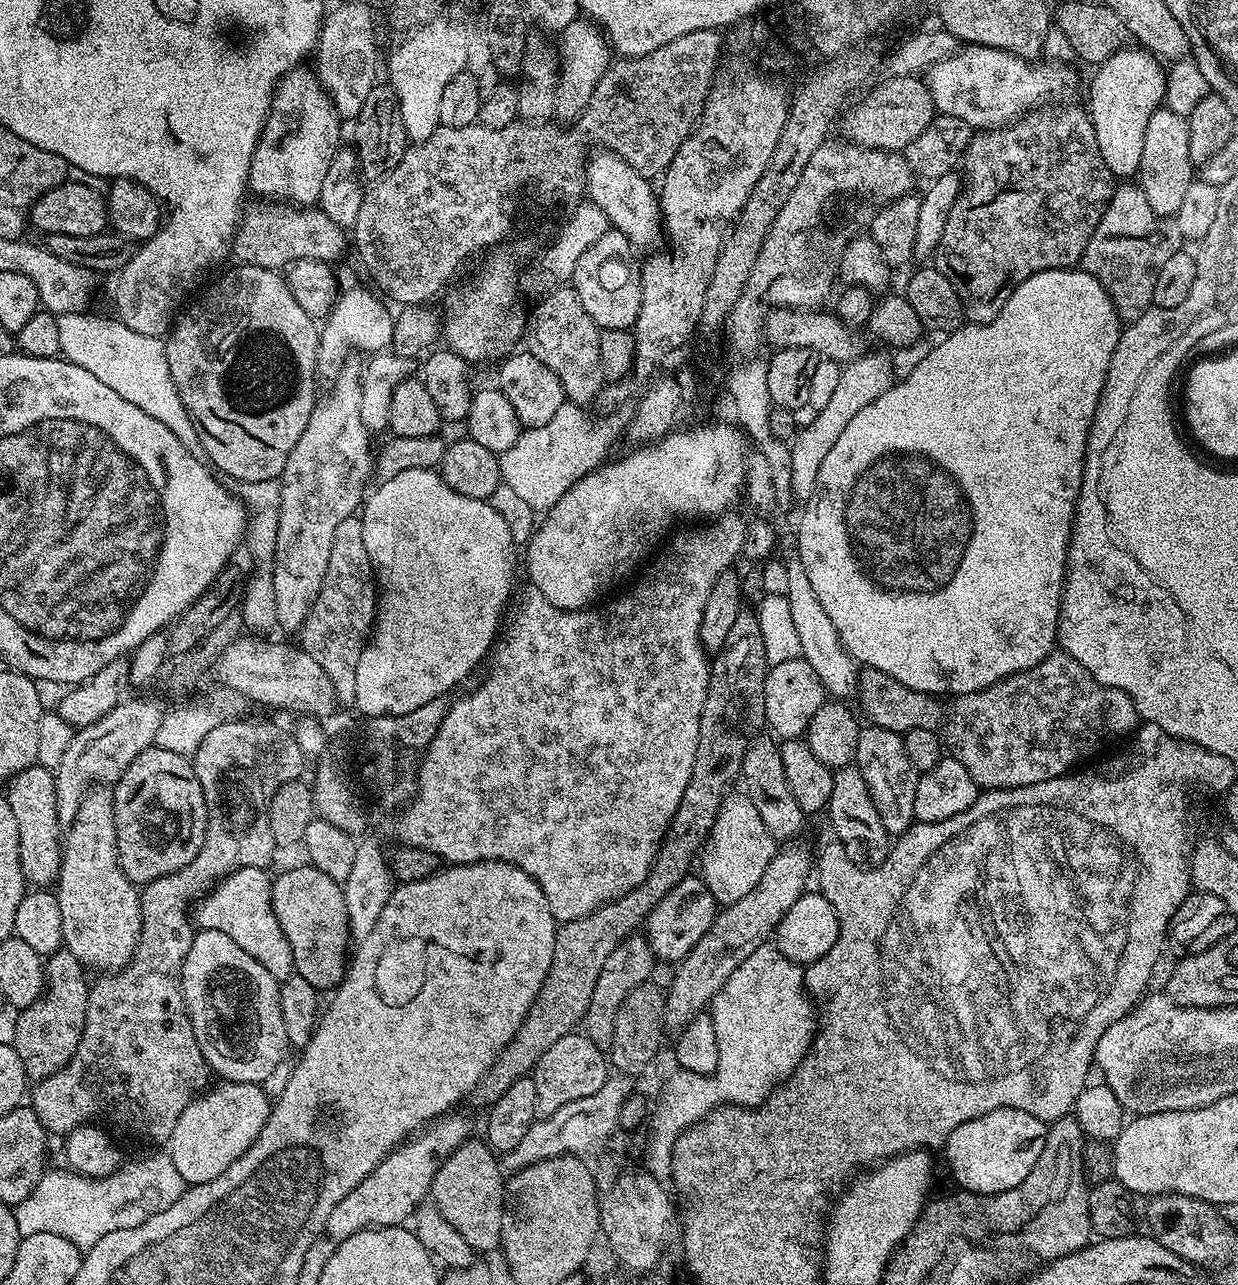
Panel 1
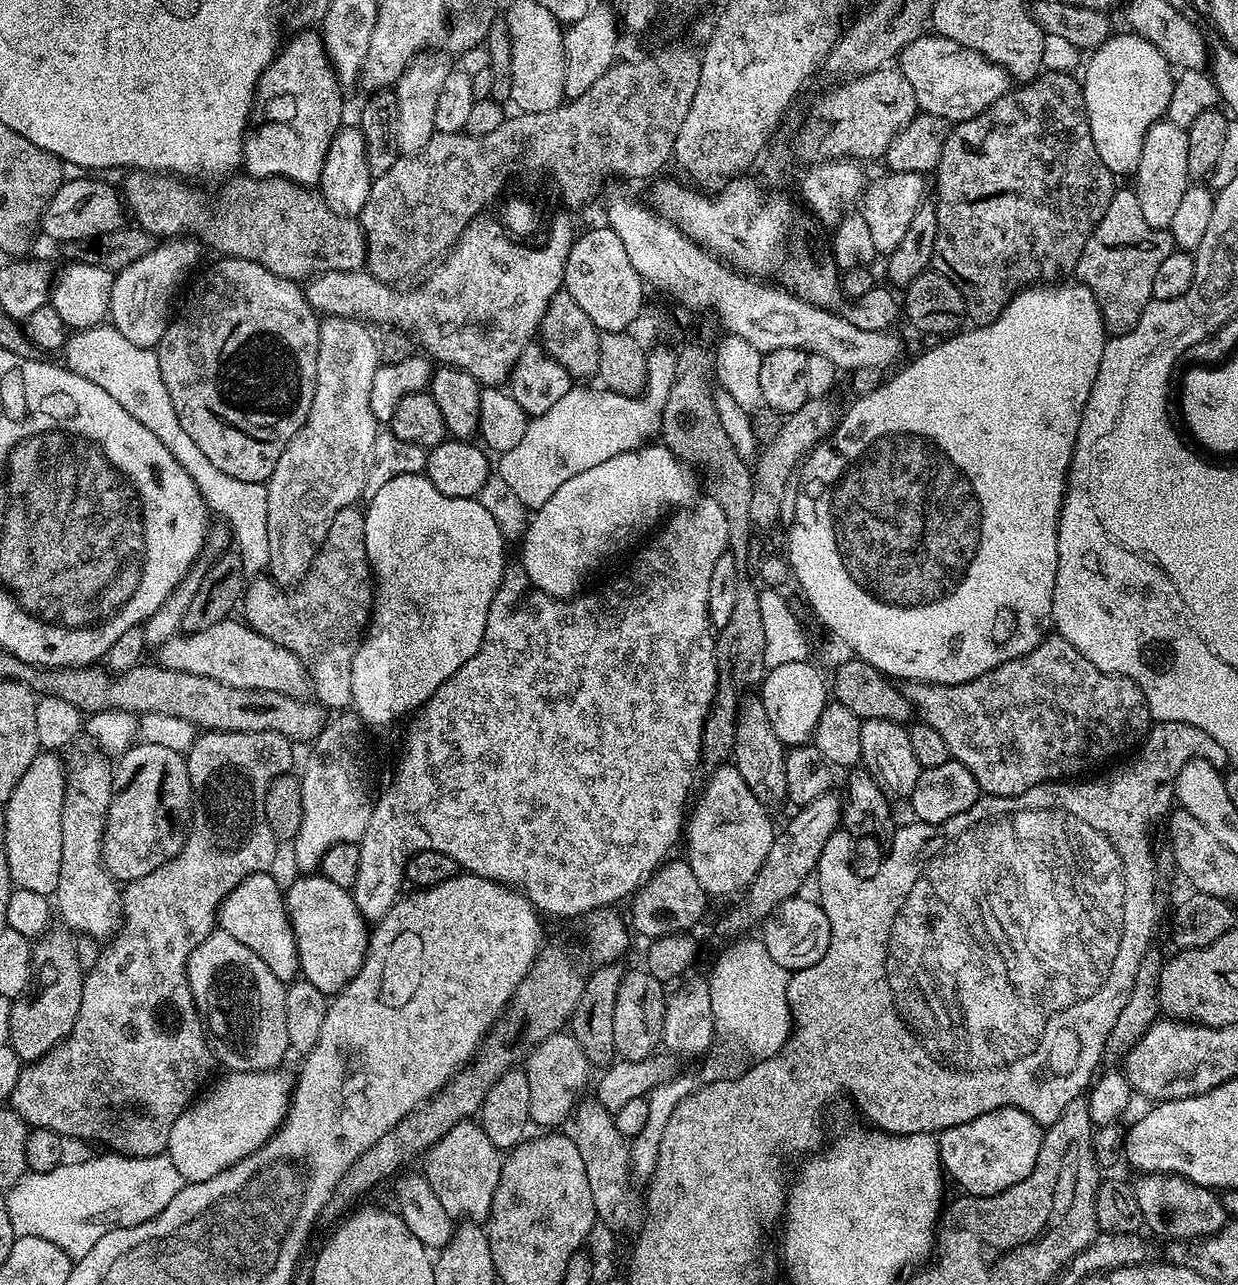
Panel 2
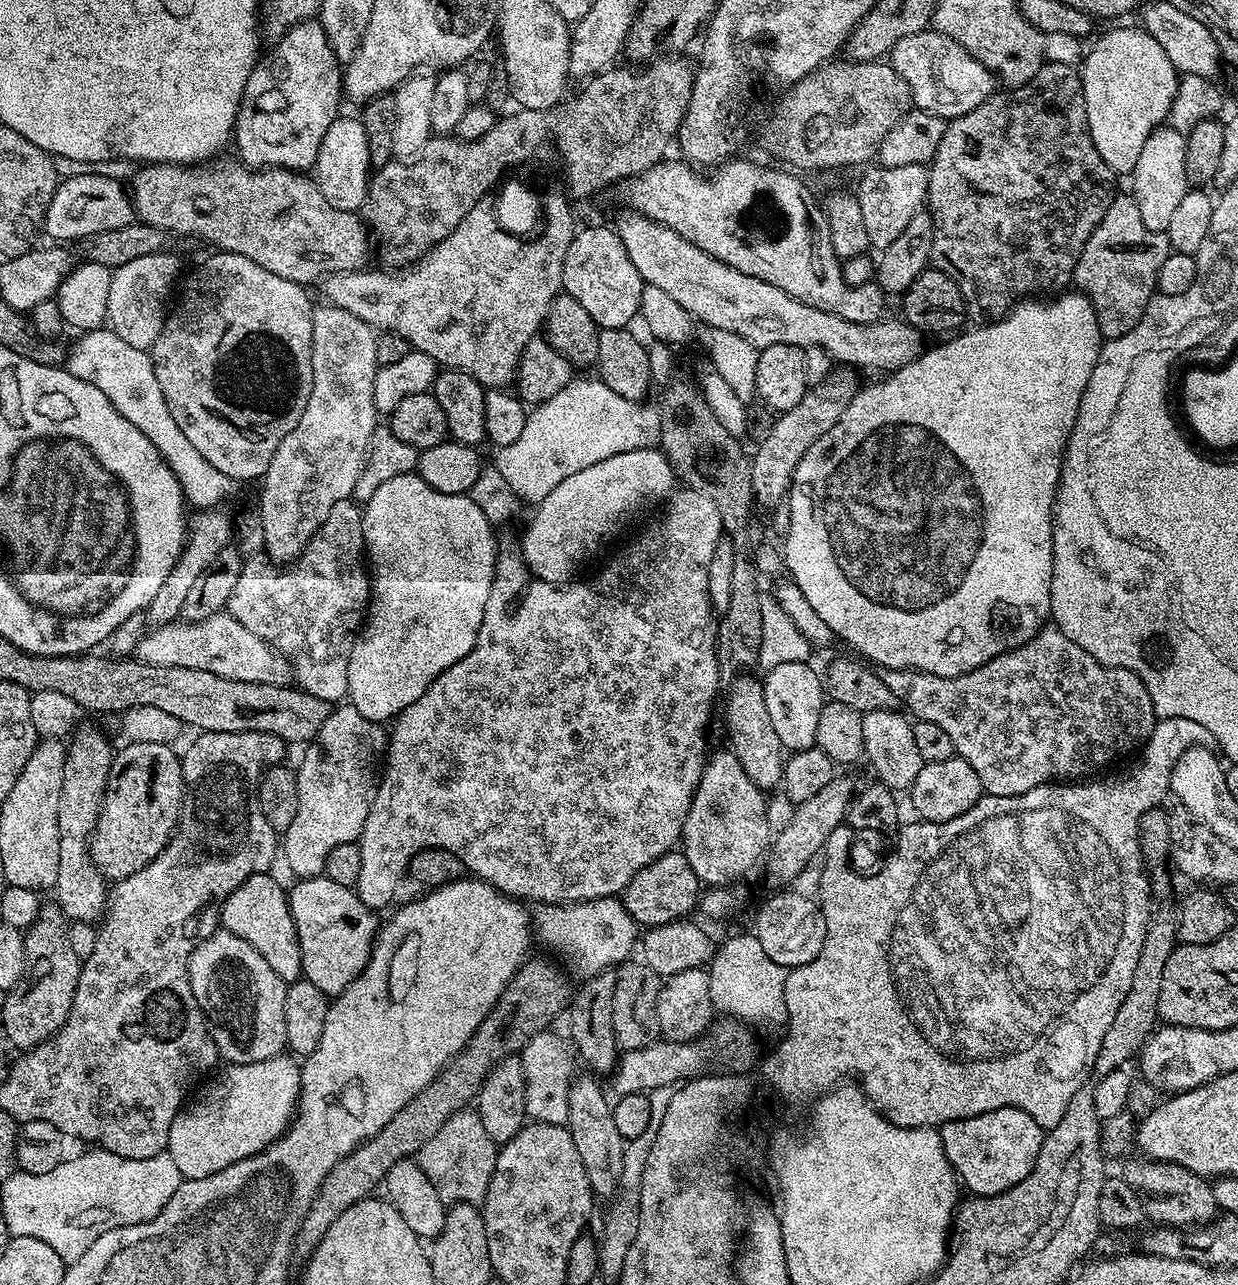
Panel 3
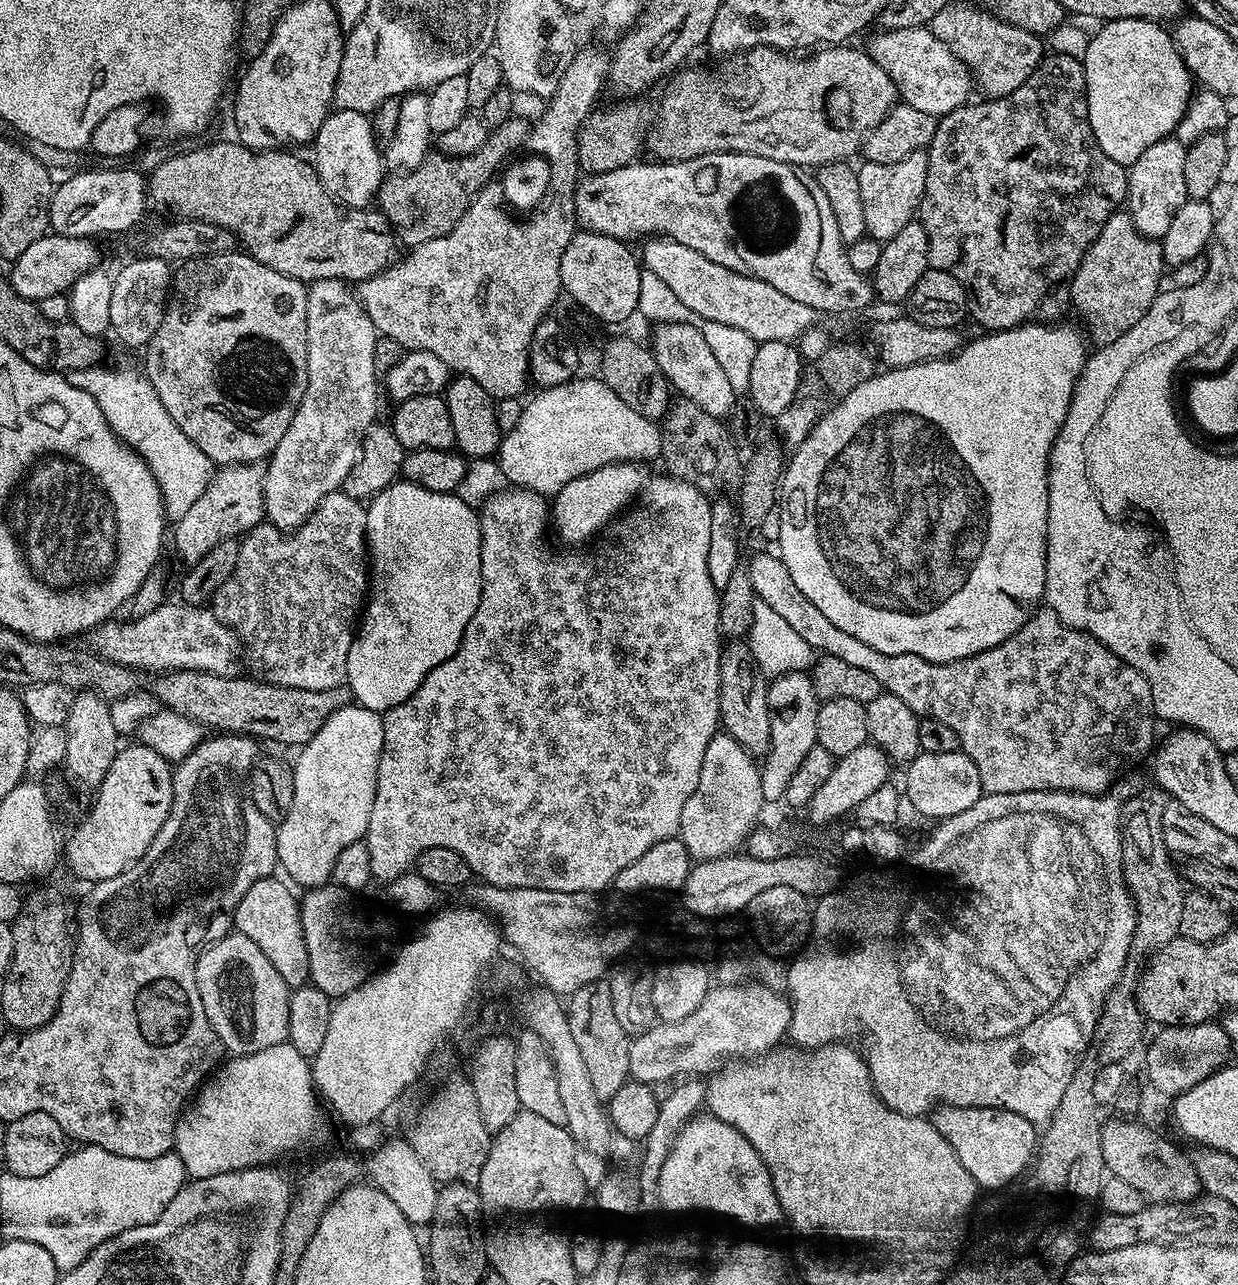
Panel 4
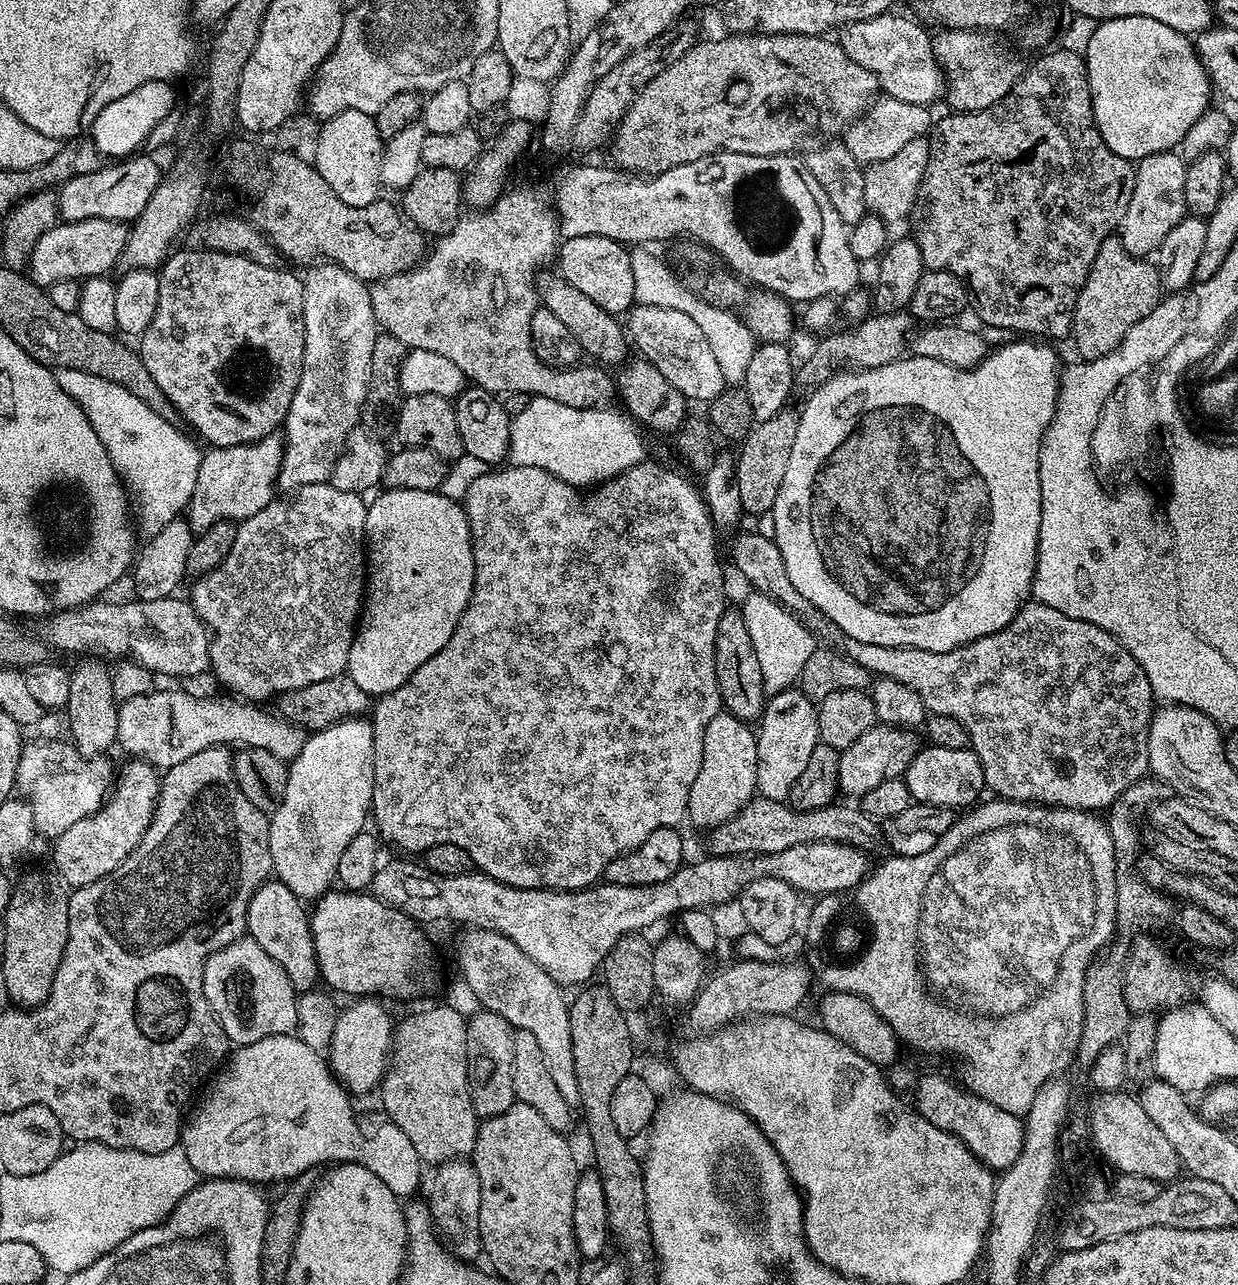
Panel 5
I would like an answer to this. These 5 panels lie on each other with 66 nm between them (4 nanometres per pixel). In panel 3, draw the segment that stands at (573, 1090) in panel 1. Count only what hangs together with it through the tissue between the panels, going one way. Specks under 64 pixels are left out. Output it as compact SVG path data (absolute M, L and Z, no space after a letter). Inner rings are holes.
M545 1030L534 1034L534 1038L530 1038L530 1042L526 1042L526 1046L518 1054L522 1074L526 1078L526 1110L529 1121L561 1126L568 1123L570 1086L577 1071L575 1068L578 1060L574 1055L573 1045L565 1037L564 1040L556 1030Z

